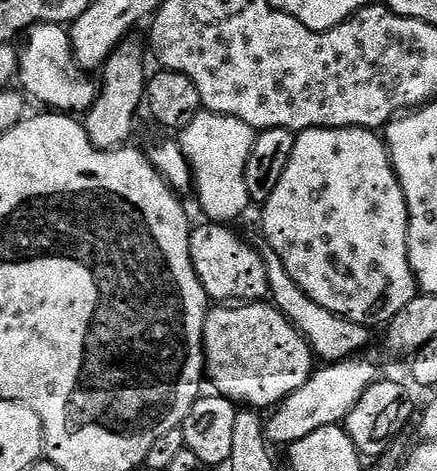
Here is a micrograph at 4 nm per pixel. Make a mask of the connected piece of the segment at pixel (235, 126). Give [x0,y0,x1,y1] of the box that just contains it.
[178,109,256,225]

